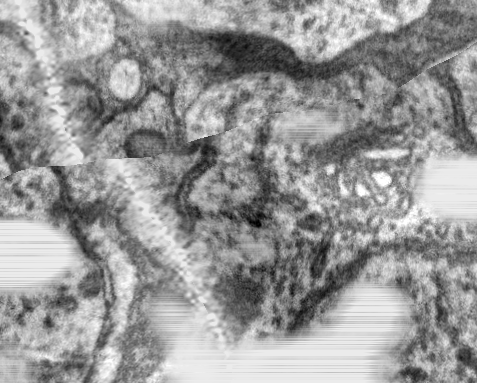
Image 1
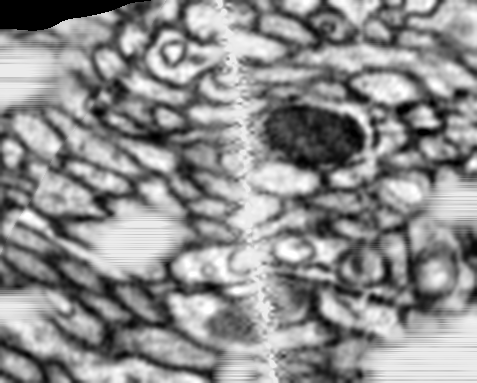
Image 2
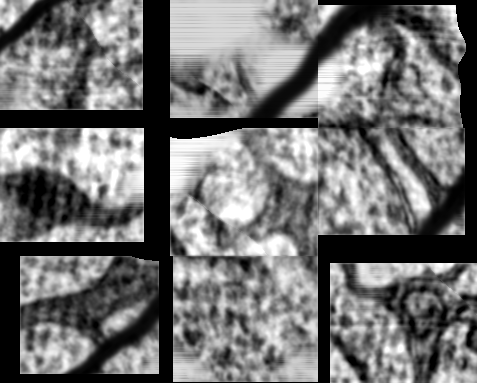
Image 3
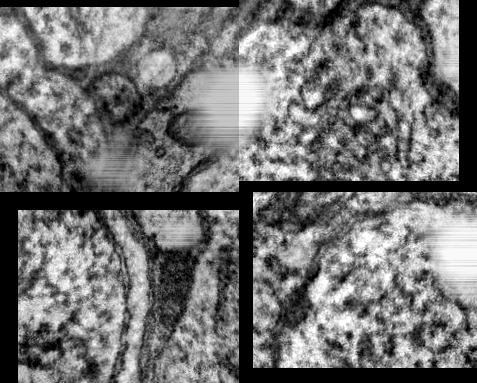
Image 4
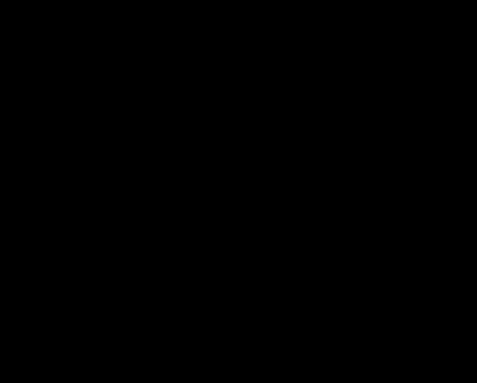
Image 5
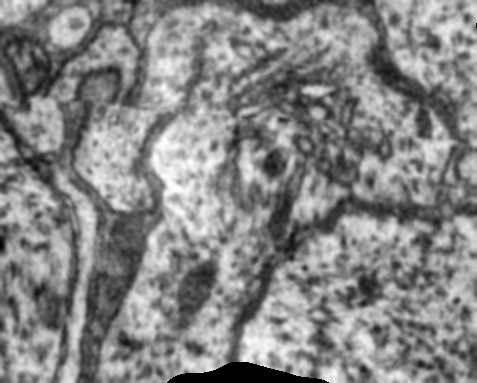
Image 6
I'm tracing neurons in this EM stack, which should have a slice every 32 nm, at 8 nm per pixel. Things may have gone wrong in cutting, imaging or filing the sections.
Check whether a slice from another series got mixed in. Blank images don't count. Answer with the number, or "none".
2

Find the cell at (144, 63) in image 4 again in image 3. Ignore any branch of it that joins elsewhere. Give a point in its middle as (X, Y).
(277, 255)

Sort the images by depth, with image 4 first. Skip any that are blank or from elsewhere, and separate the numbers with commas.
4, 3, 6, 1

